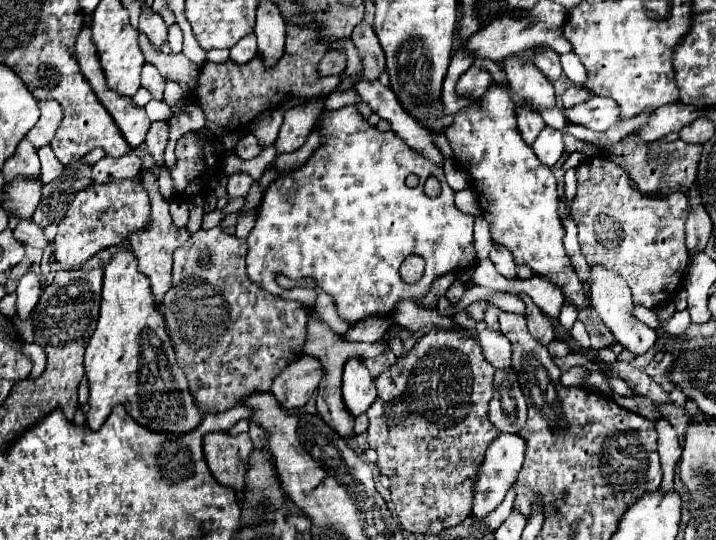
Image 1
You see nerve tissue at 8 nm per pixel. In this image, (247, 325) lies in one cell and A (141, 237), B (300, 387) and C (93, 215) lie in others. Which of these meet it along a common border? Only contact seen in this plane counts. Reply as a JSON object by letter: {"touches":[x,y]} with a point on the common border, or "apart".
{"A":{"touches":[171,269]},"B":{"touches":[283,368]},"C":"apart"}

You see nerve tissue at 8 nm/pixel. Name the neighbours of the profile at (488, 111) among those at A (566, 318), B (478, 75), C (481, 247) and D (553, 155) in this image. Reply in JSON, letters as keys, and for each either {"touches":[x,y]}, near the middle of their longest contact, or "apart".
{"A":{"touches":[571,304]},"B":{"touches":[487,90]},"C":{"touches":[489,227]},"D":{"touches":[539,160]}}

